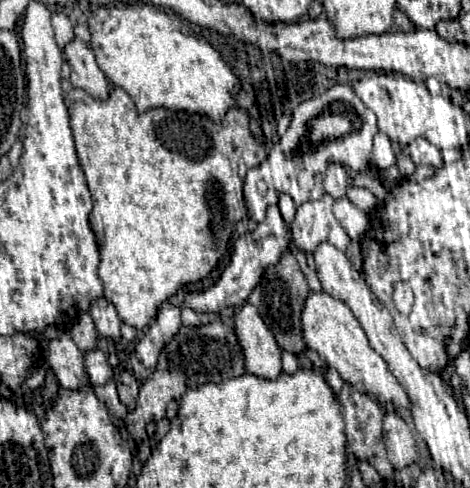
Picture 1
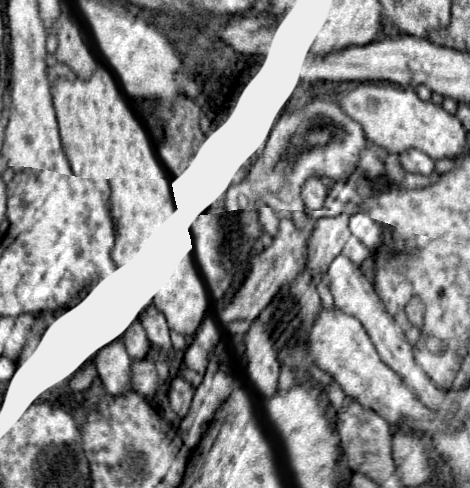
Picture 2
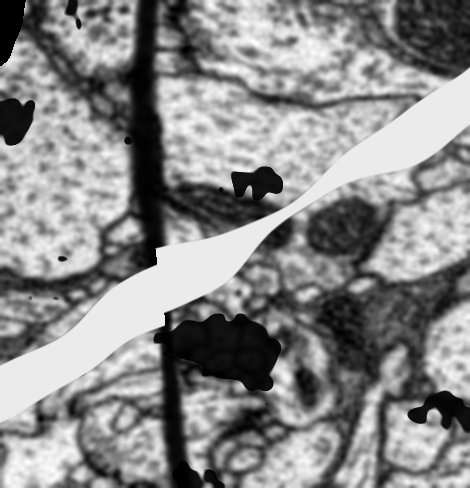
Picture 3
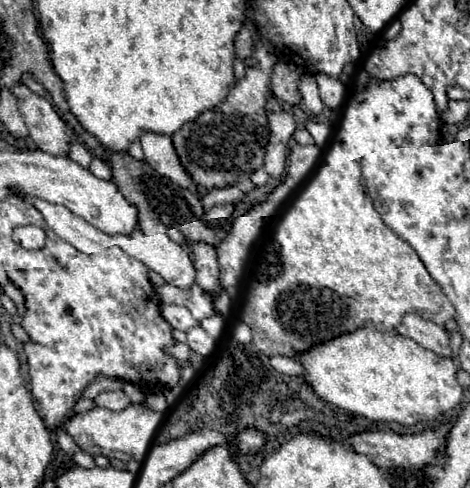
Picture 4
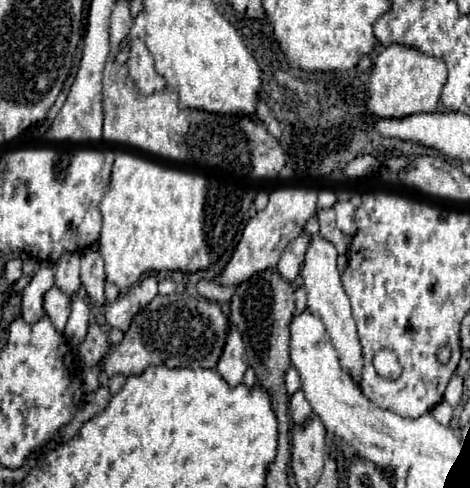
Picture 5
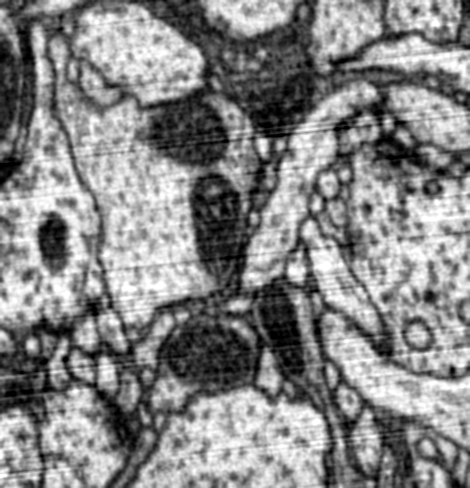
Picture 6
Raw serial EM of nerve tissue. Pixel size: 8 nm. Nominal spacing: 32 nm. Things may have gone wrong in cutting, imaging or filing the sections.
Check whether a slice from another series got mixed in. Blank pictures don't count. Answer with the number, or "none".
none

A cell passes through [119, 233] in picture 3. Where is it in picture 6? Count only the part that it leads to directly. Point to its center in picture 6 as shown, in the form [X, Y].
[270, 378]

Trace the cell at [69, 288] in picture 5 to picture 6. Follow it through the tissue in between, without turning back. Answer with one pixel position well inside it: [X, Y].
[84, 334]

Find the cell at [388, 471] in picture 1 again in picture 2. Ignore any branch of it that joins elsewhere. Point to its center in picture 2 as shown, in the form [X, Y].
[363, 437]

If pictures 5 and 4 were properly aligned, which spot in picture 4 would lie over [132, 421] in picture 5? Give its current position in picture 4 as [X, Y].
[202, 42]

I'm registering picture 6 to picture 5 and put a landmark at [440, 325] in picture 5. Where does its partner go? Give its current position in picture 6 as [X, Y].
[458, 285]

